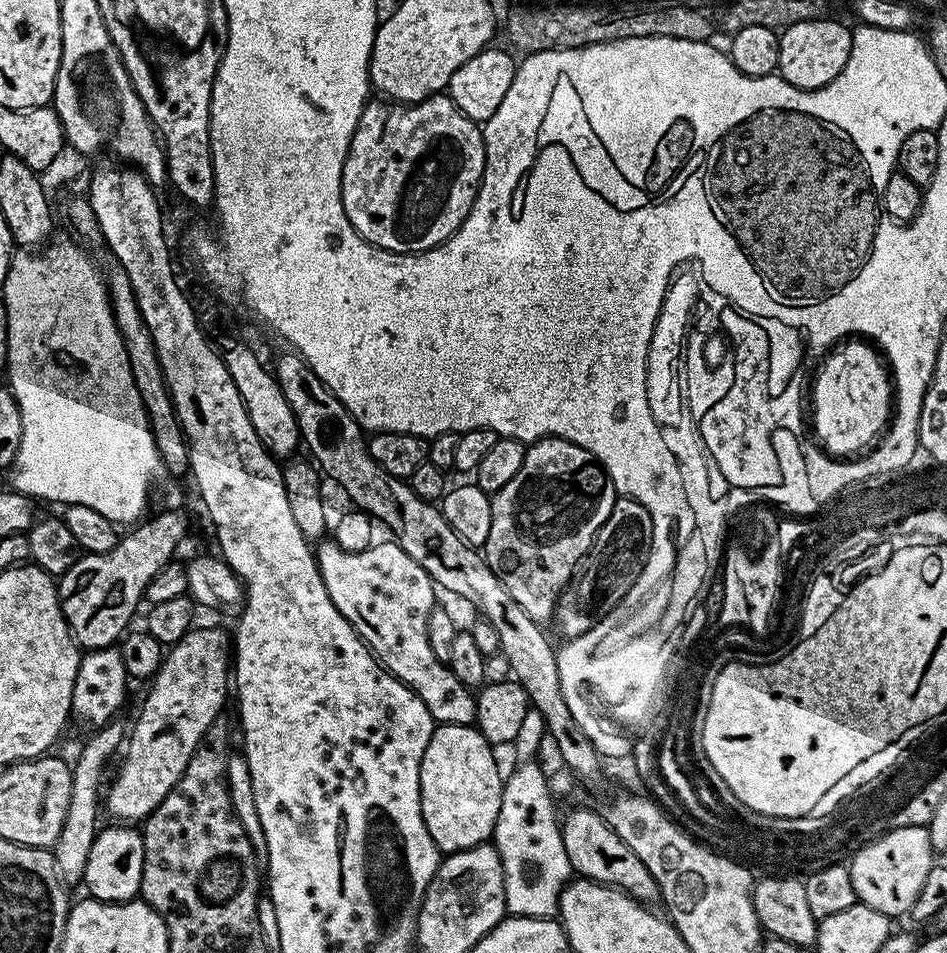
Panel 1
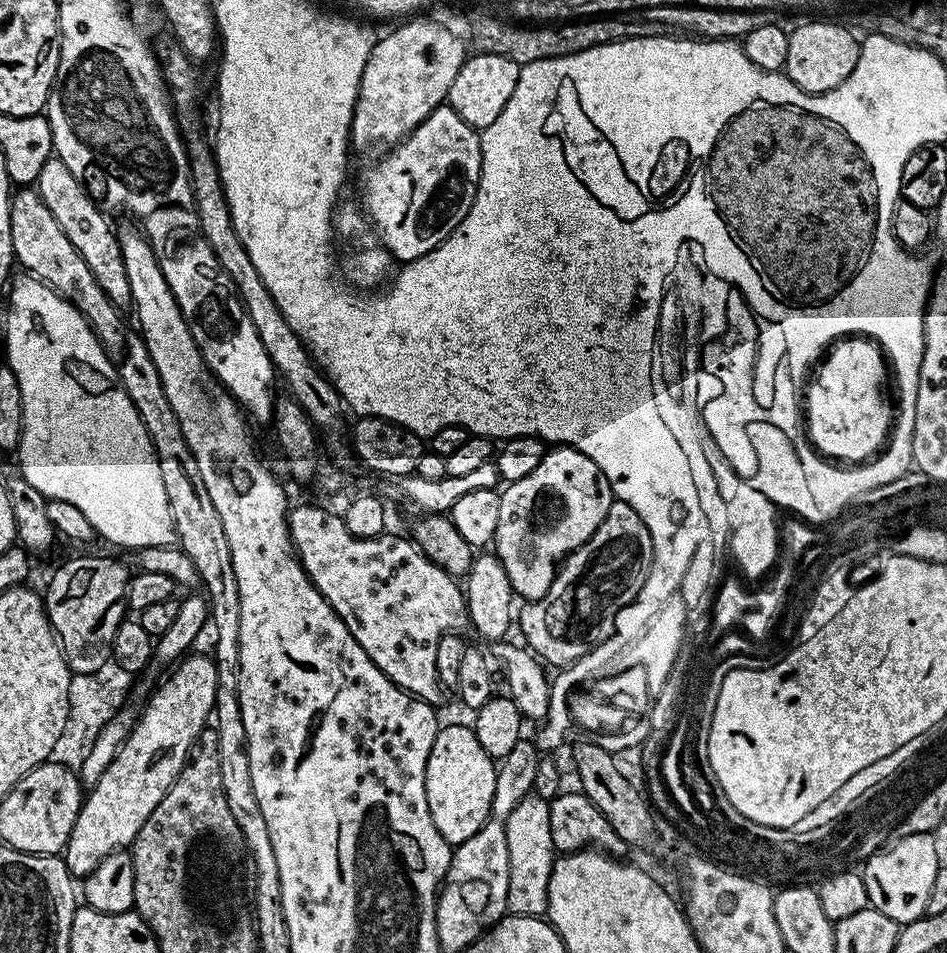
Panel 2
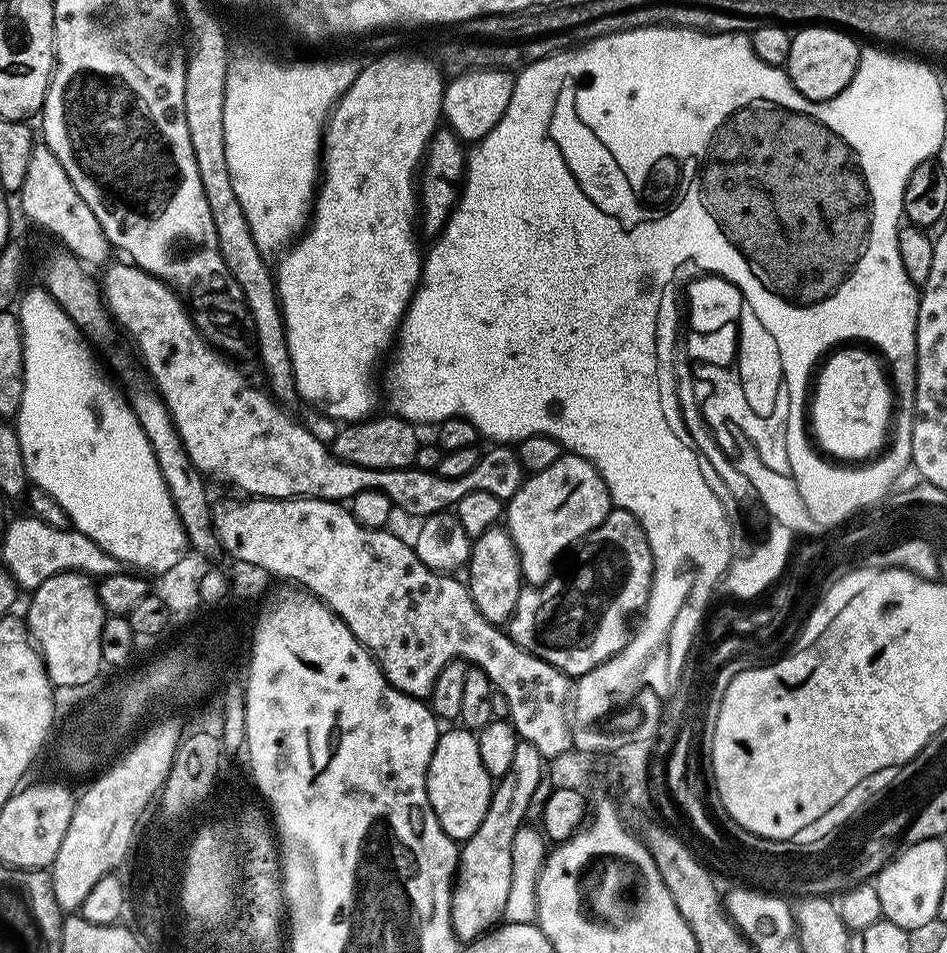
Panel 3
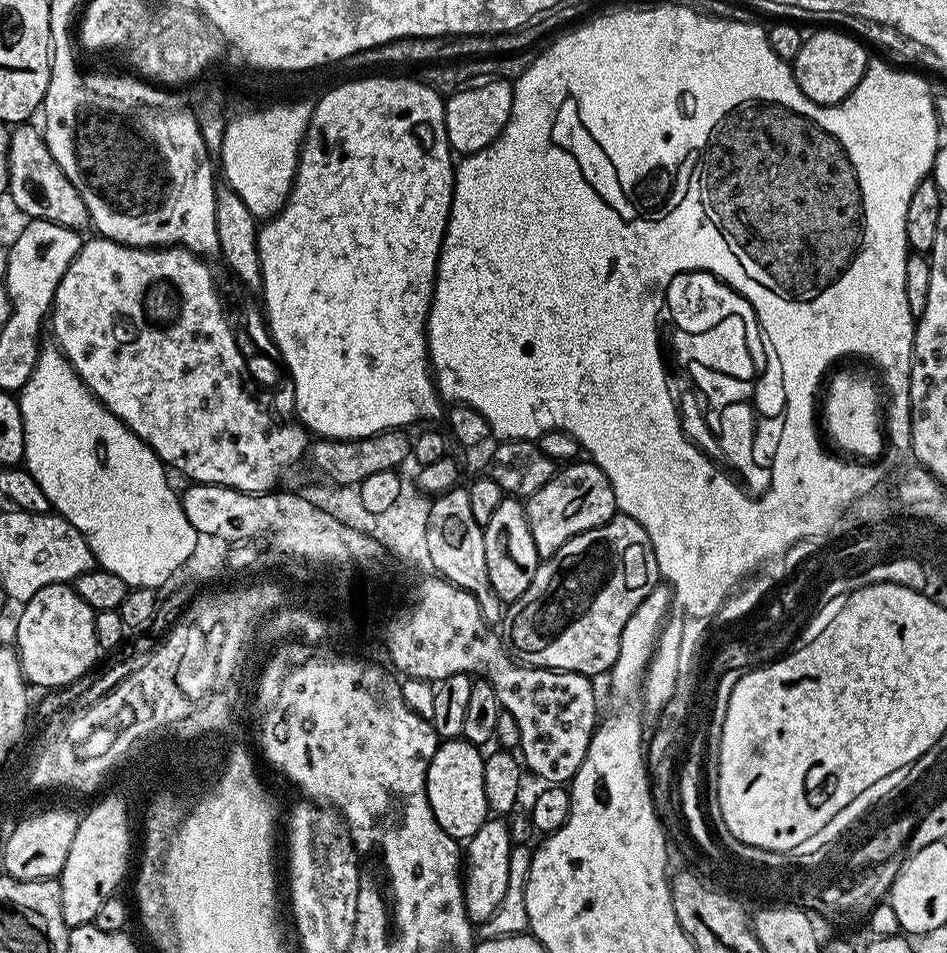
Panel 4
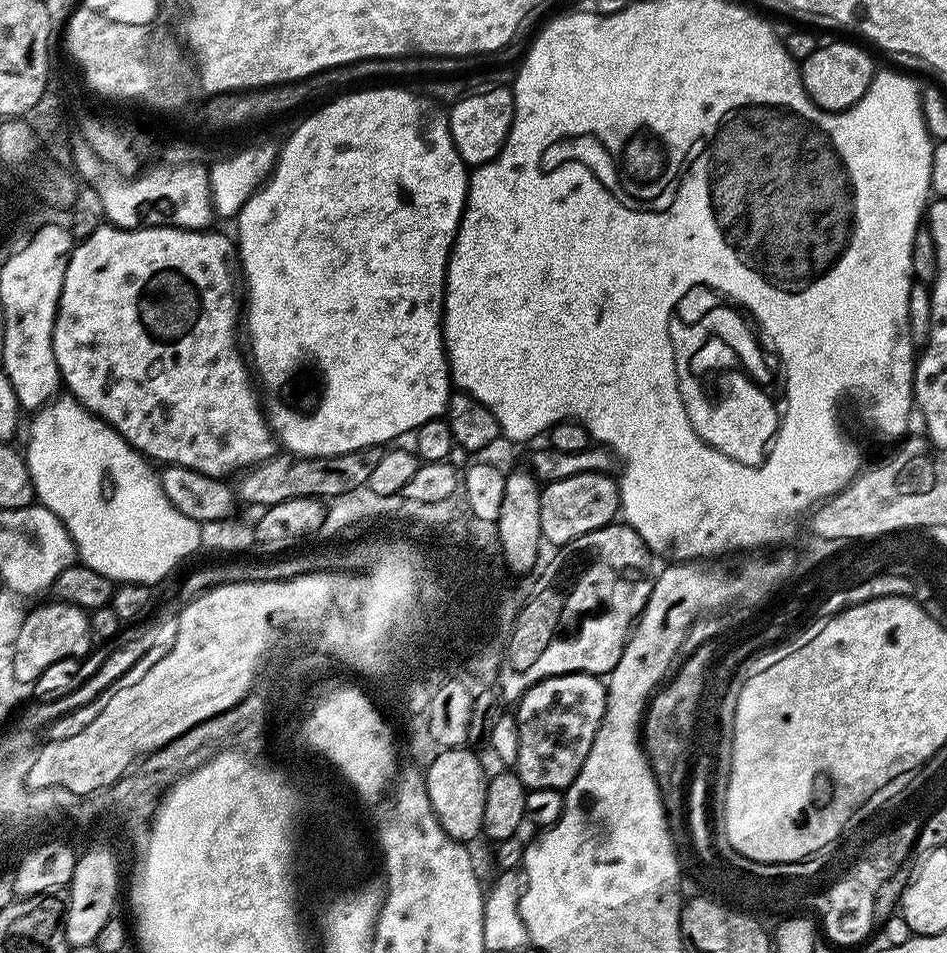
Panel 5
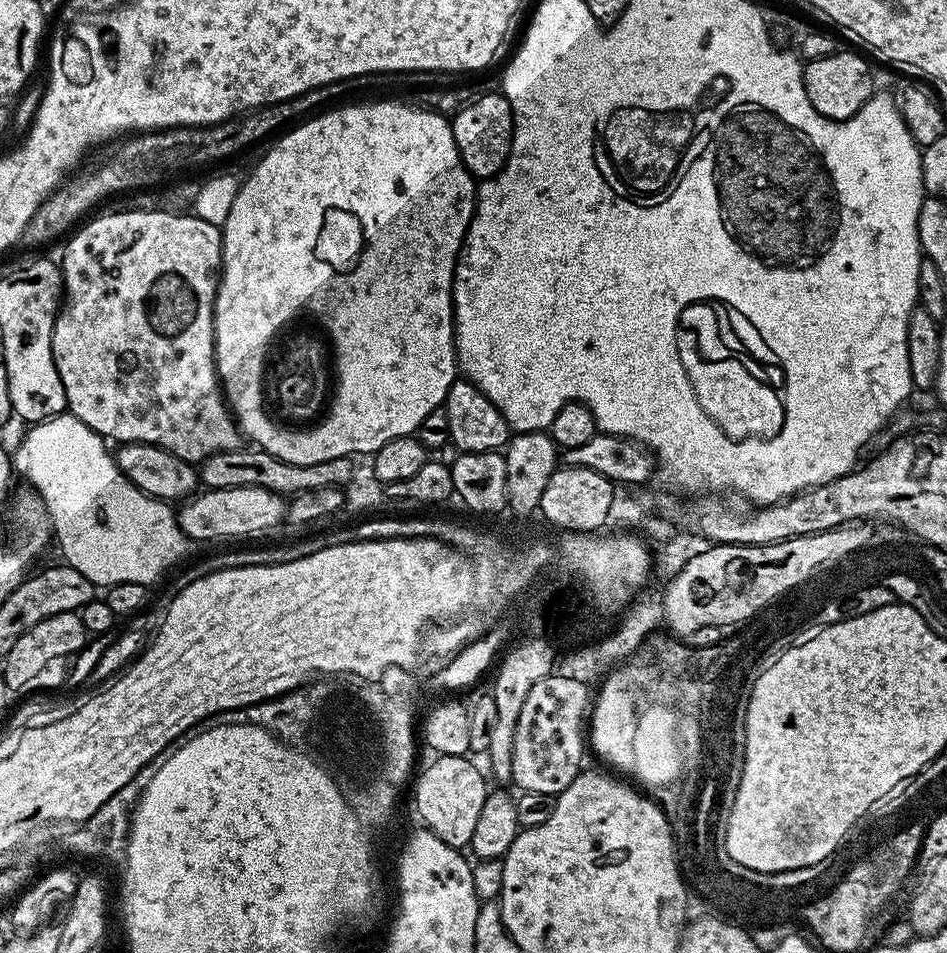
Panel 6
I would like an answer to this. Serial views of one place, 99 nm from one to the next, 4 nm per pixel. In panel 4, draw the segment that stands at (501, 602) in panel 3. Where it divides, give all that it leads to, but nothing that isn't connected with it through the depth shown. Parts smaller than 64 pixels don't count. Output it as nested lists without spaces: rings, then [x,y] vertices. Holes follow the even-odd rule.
[[[505,495],[498,502],[498,510],[490,514],[490,522],[482,525],[485,538],[486,569],[489,585],[497,592],[503,602],[519,601],[522,594],[530,586],[542,558],[534,546],[534,534],[530,534],[528,509],[523,499]]]

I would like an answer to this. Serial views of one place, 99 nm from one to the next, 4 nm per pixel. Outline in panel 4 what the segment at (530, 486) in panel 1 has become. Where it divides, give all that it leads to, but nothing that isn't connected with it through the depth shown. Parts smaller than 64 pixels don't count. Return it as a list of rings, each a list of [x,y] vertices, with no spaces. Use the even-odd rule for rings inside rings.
[[[594,462],[580,463],[561,467],[542,490],[527,497],[530,534],[534,534],[534,546],[541,558],[553,556],[570,538],[605,524],[617,515],[616,495],[608,475]]]

